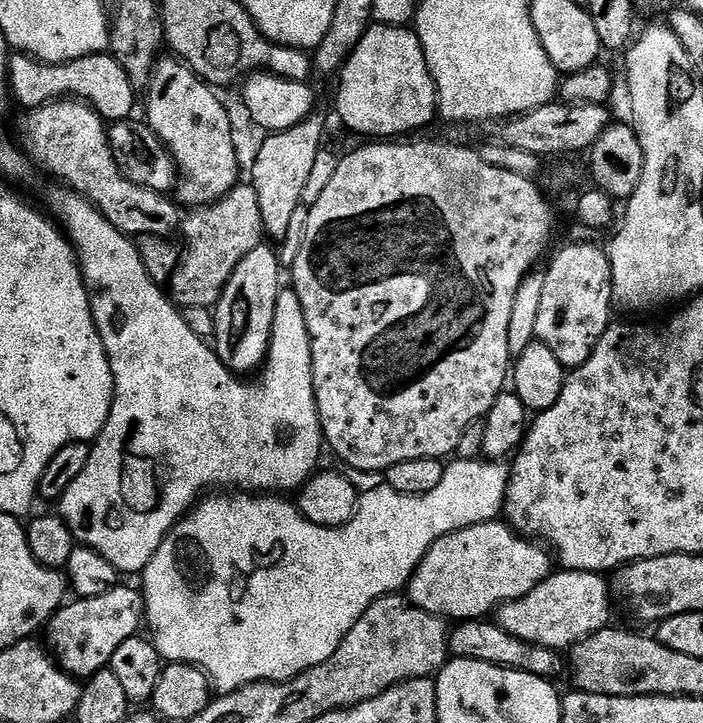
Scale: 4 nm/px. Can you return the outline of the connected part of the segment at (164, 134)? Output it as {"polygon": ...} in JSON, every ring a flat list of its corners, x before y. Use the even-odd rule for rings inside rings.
{"polygon":[[171,59,157,60,156,67,152,69,152,78,146,89,146,123,166,145,176,164,178,179,174,189,175,199,181,205,189,204,187,207,195,210,221,200,231,188,236,187,241,179,240,160,236,157,232,120,223,102,216,97,212,89,215,87,201,80,183,60]]}

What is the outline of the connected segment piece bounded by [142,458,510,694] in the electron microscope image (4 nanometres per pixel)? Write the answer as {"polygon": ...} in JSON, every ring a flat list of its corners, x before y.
{"polygon":[[487,458,474,460,453,459,445,467,442,482,430,490,430,494,421,496,407,496,398,494,398,490,381,486,372,488,361,495,354,518,346,526,341,528,327,528,310,522,300,513,295,503,287,504,287,499,276,494,208,494,197,503,196,507,183,516,176,525,168,531,162,546,150,558,150,562,144,568,142,579,144,588,142,595,146,605,146,624,152,627,150,633,156,649,160,652,165,661,174,664,194,664,203,670,217,693,233,692,247,684,257,684,263,680,293,680,309,668,326,662,342,646,346,634,366,614,366,610,373,602,383,596,400,594,412,581,412,575,416,573,416,567,422,562,422,558,442,538,451,532,462,530,466,526,485,524,487,520,497,519,504,510,504,496,508,493,508,477,510,468,507,463,493,462]]}

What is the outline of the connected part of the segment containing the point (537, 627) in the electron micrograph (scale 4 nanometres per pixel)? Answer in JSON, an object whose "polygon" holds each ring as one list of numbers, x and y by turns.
{"polygon":[[553,571,539,586,530,590,530,594,500,605,500,628,506,630,506,634,514,634,514,638,522,638,527,644,571,649,613,623,614,592,609,581,607,584,604,580,607,579,598,572]]}

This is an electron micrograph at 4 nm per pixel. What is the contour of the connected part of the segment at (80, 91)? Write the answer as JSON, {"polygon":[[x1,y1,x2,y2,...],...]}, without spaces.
{"polygon":[[16,52,9,57,9,89,13,99,26,110,43,108,55,100,74,97,88,103,108,122,129,119,136,100,136,89,129,75,111,53,91,52,82,59,65,62,61,65,43,64,24,53]]}

